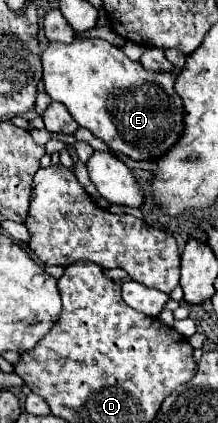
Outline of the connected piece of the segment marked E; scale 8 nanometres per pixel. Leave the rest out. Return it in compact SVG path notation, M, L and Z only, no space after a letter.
M75 38L71 44L49 42L41 54L43 84L51 100L65 104L81 128L101 138L111 152L133 160L157 160L181 138L183 102L175 92L177 72L155 74L129 60L121 48L101 38Z

